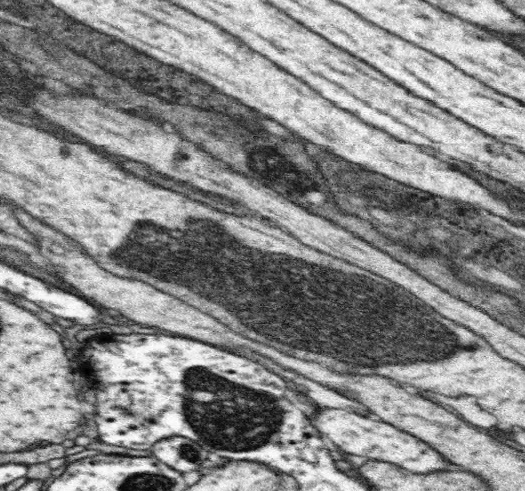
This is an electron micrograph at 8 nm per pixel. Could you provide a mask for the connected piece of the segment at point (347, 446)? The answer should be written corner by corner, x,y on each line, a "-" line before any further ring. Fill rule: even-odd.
315,409
313,417
309,418
309,424
317,429
318,433
323,433
339,447
340,451
345,451
349,455
359,455
359,457
369,457
375,461
387,461
387,464
399,465
411,473
435,473
437,469
449,471
455,469
455,465
449,465
443,461
439,453
433,453
429,445
423,441
417,441
417,437
404,433
396,429
394,425
381,421
375,421
372,417
363,417
362,415
343,409

